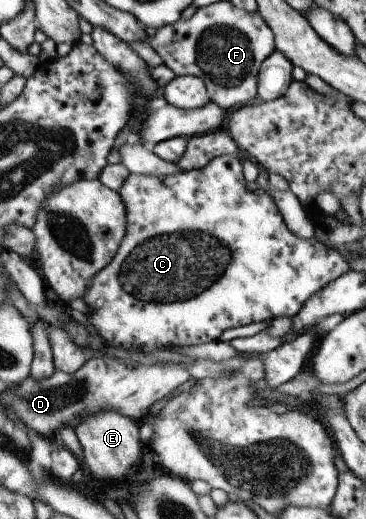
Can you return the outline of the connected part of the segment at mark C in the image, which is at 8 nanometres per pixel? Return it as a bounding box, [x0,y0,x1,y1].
[84,155,337,353]

